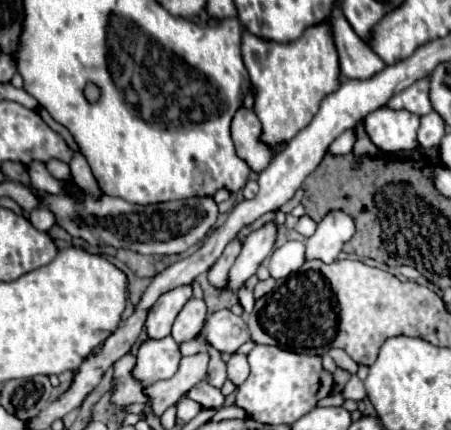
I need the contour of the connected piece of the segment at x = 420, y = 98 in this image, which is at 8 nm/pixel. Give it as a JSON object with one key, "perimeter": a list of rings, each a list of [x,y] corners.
{"perimeter":[[[423,77],[419,81],[415,81],[413,85],[409,85],[407,89],[403,89],[399,95],[393,95],[387,101],[387,107],[391,109],[407,109],[419,117],[427,115],[433,111],[431,101],[429,101],[429,79]]]}

